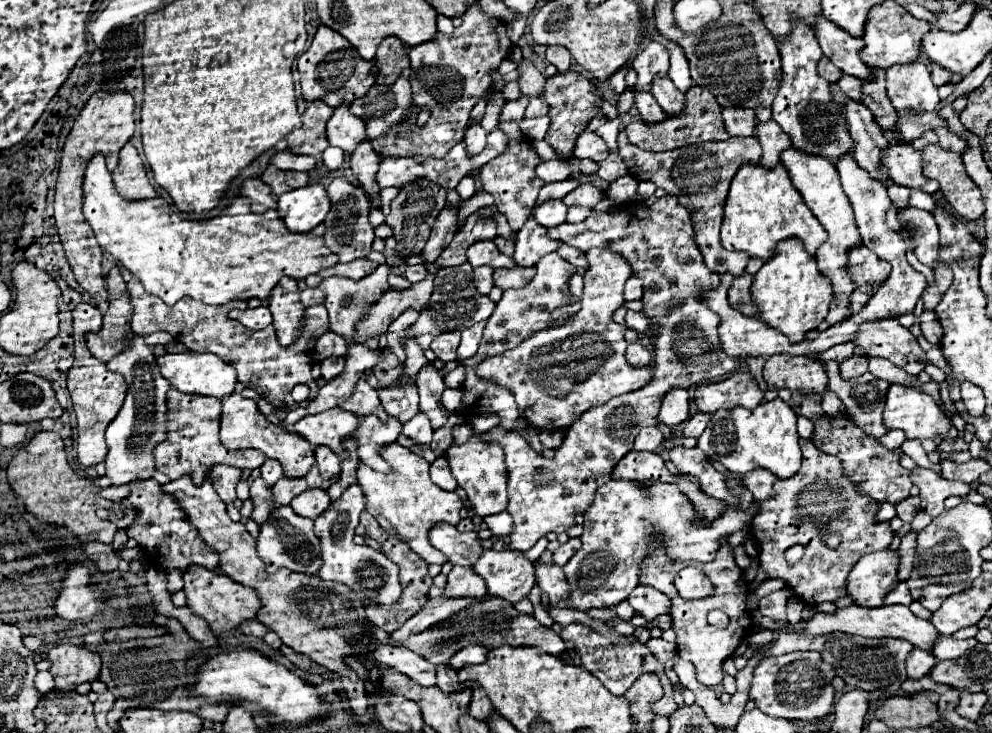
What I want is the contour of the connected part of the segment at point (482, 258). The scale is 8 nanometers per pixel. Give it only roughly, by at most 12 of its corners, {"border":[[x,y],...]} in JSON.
{"border":[[494,241],[468,249],[472,267],[516,267],[512,257],[498,251]]}

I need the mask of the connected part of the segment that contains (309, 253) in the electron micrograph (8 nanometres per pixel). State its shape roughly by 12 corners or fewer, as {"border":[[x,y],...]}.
{"border":[[84,179],[98,245],[166,305],[270,299],[338,265],[278,211],[184,221]]}

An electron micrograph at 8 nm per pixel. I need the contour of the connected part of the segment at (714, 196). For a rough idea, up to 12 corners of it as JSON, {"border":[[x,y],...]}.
{"border":[[618,133],[628,173],[692,207],[708,269],[742,275],[720,245],[724,201],[756,137],[652,153]]}

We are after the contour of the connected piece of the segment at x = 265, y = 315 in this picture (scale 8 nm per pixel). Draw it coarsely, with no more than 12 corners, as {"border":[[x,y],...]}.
{"border":[[268,307],[246,309],[240,323],[252,331],[272,323]]}

